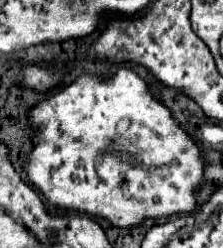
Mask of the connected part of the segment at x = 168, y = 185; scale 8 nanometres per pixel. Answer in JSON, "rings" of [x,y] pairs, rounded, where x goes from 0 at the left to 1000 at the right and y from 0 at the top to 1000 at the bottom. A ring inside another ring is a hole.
{"rings":[[[534,274],[498,323],[363,306],[300,355],[175,411],[139,444],[130,484],[166,516],[166,548],[103,681],[229,823],[462,871],[525,911],[874,847],[865,782],[919,677],[901,605],[776,492],[767,452],[668,387],[650,331],[596,282]],[[471,613],[534,613],[561,645],[587,645],[650,702],[632,750],[605,726],[605,750],[570,734],[507,766],[444,726],[435,637]]]}

